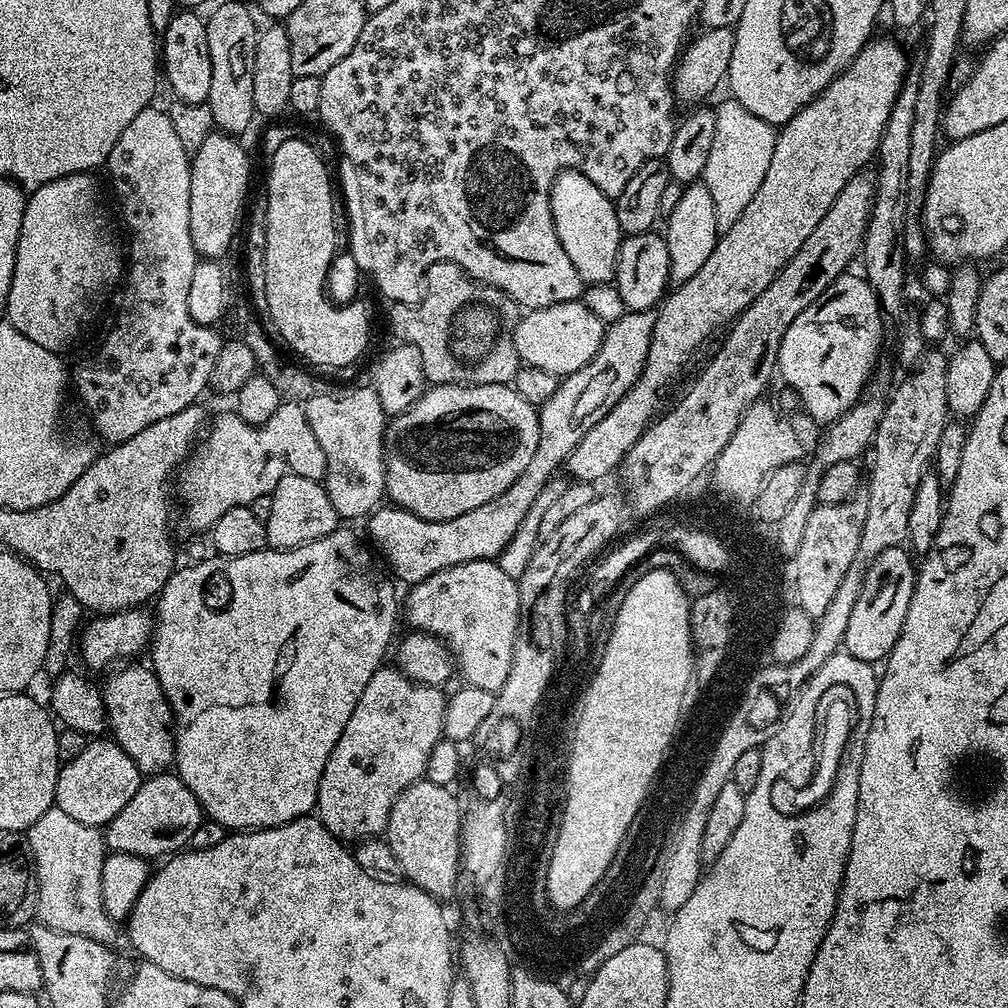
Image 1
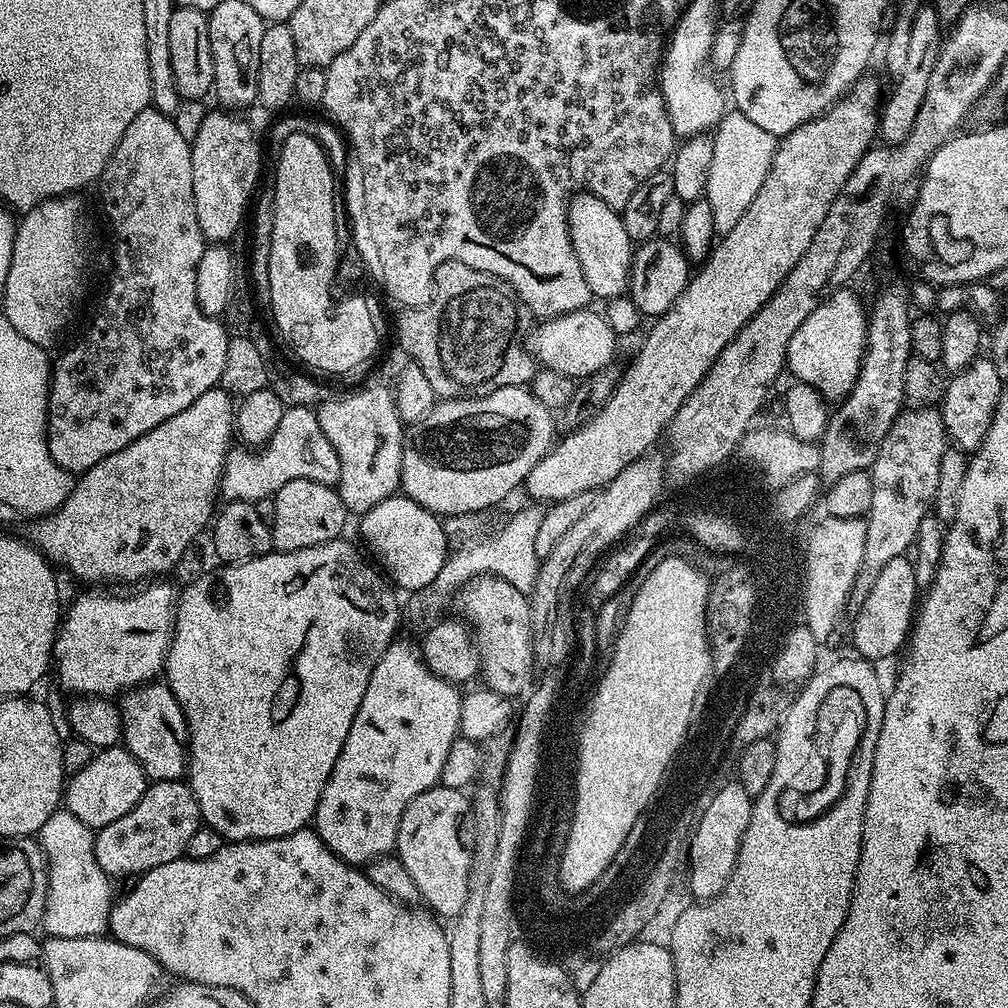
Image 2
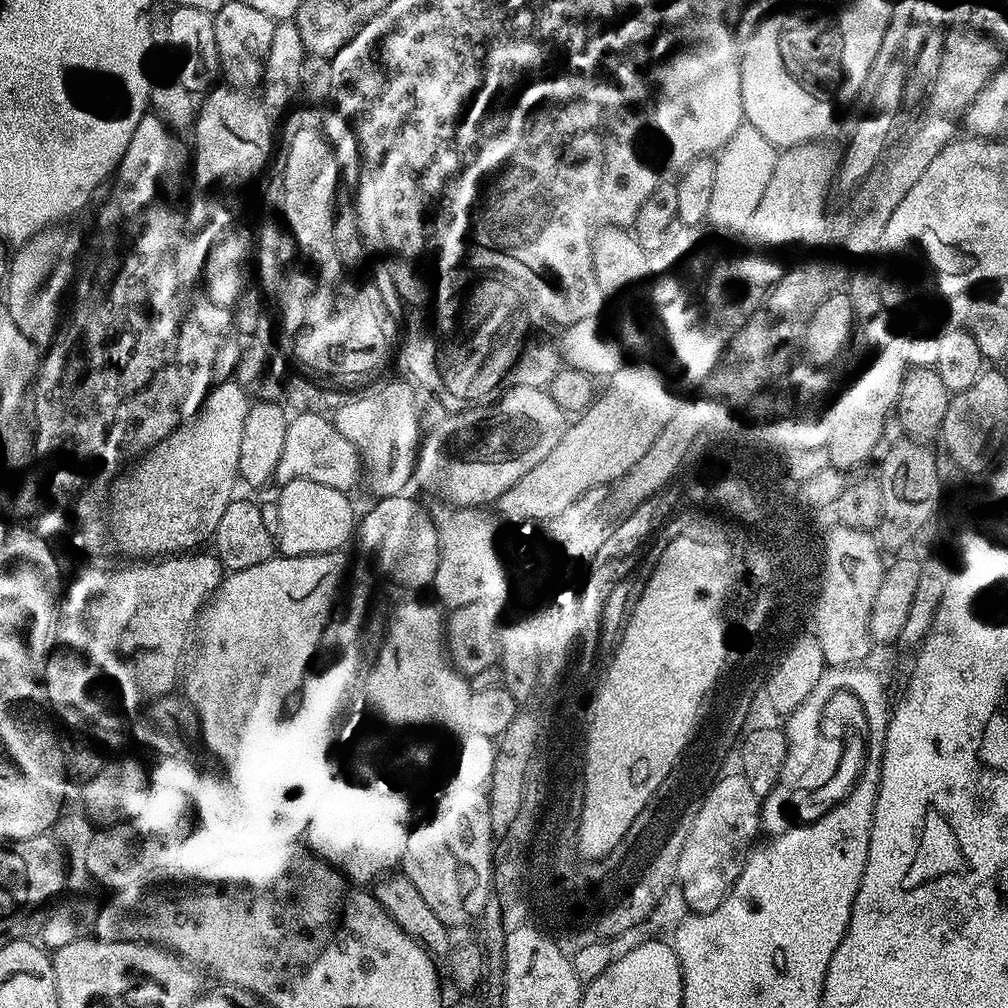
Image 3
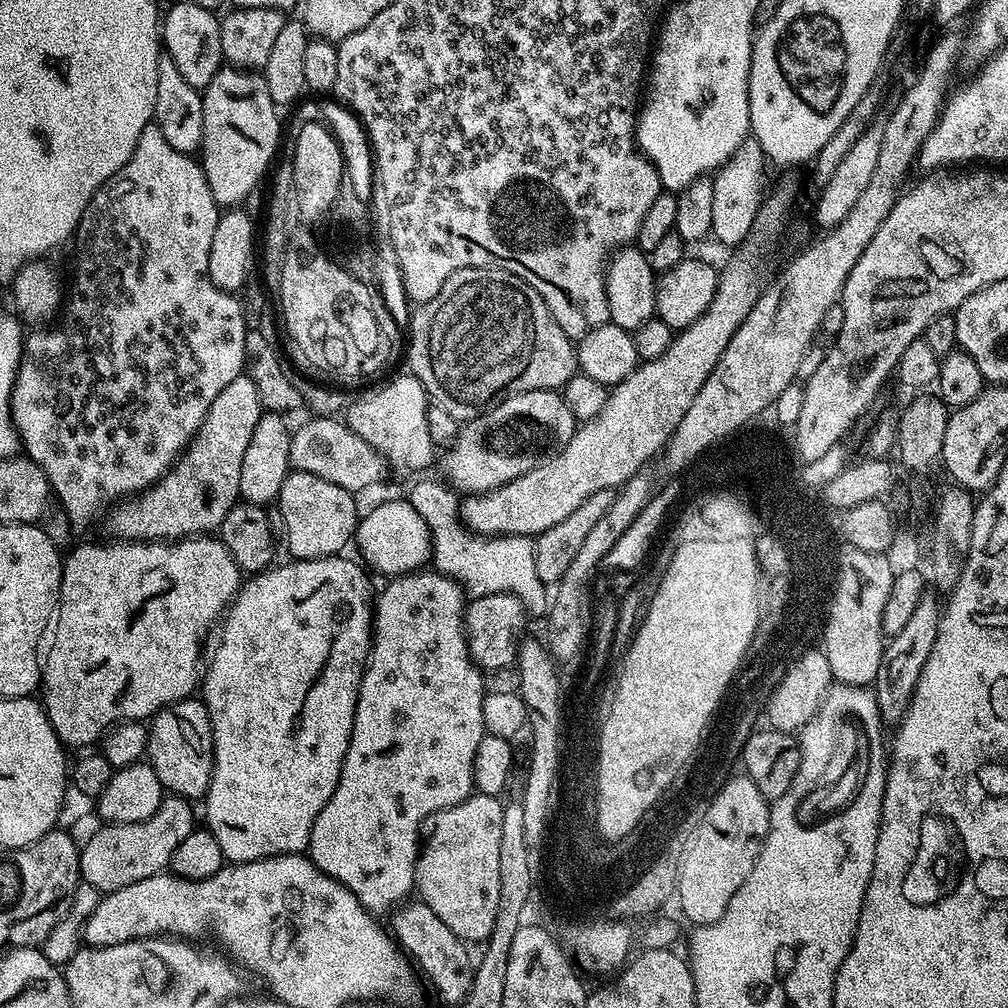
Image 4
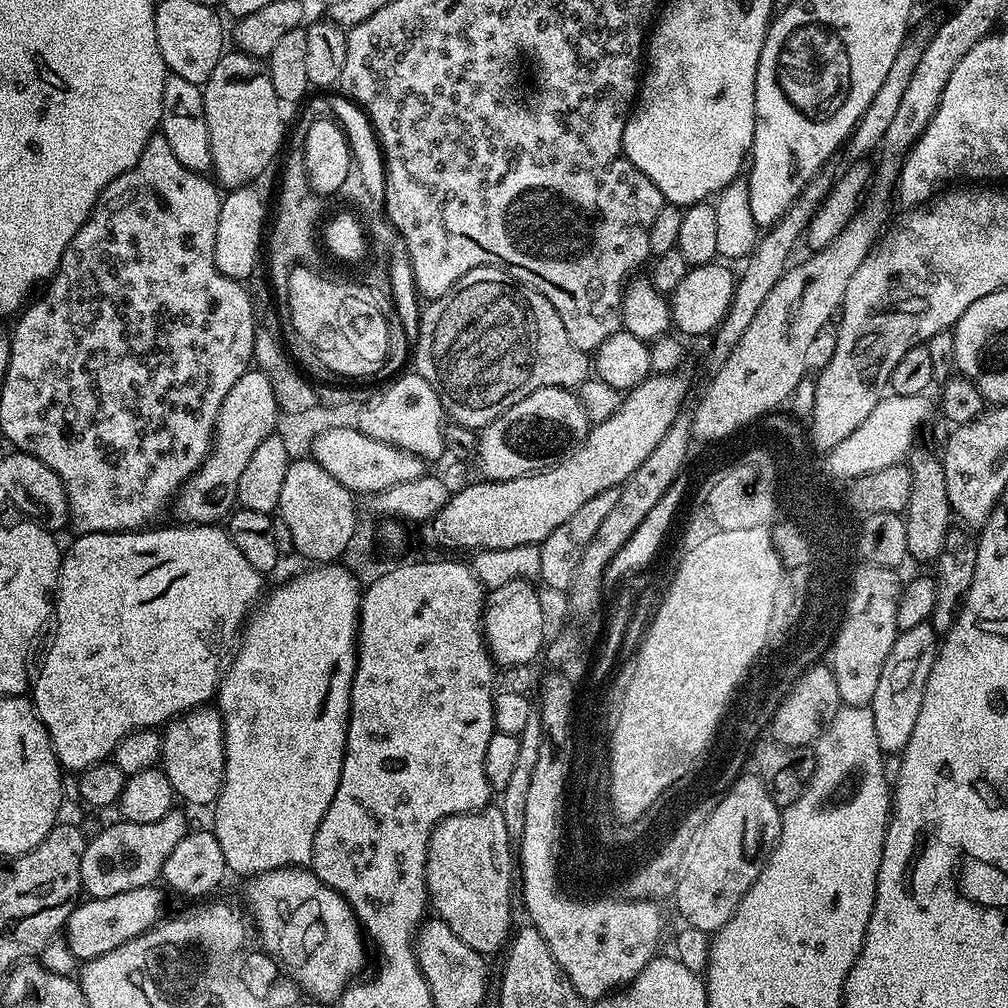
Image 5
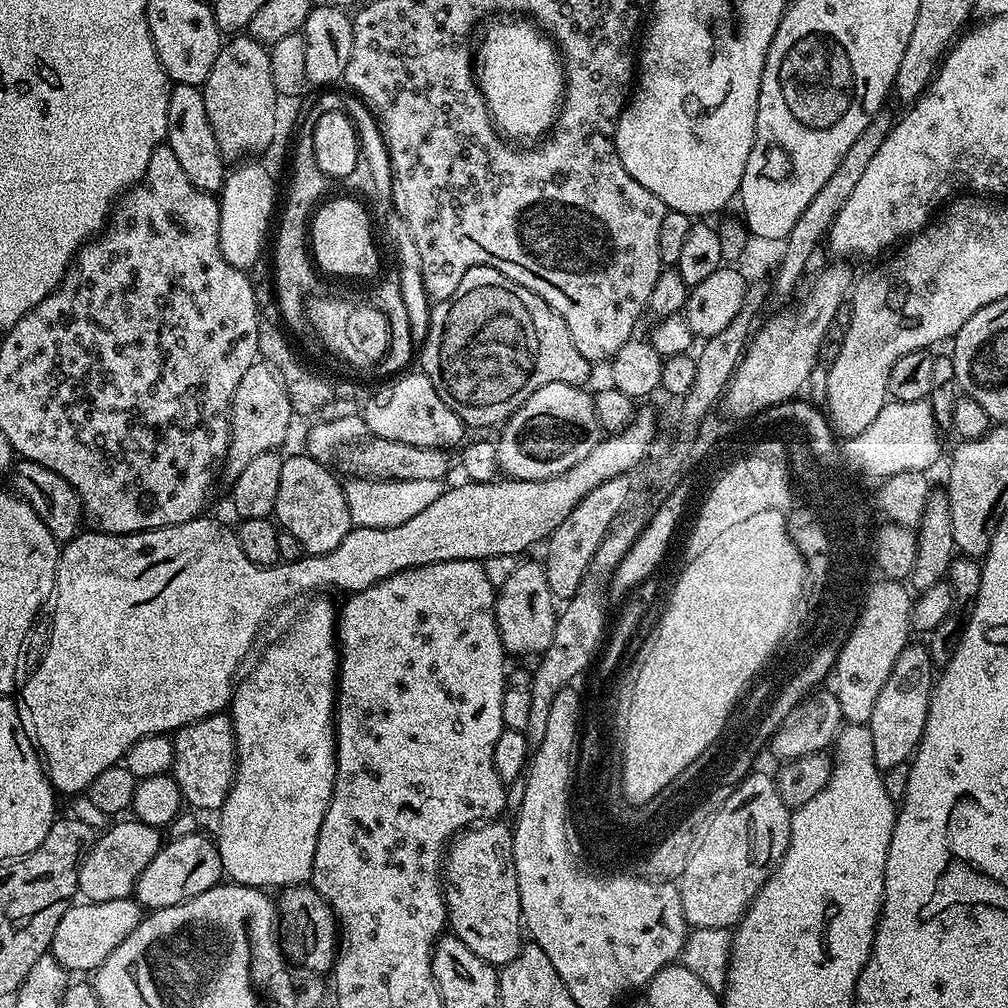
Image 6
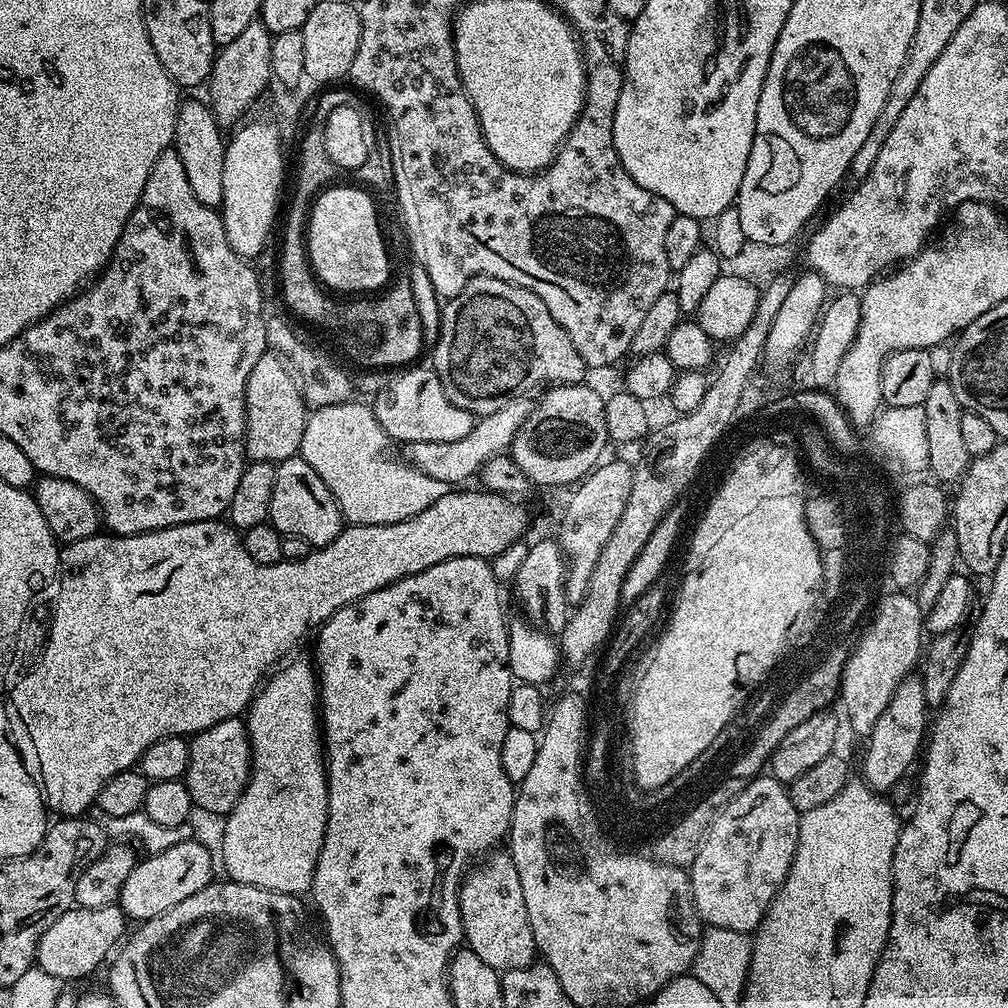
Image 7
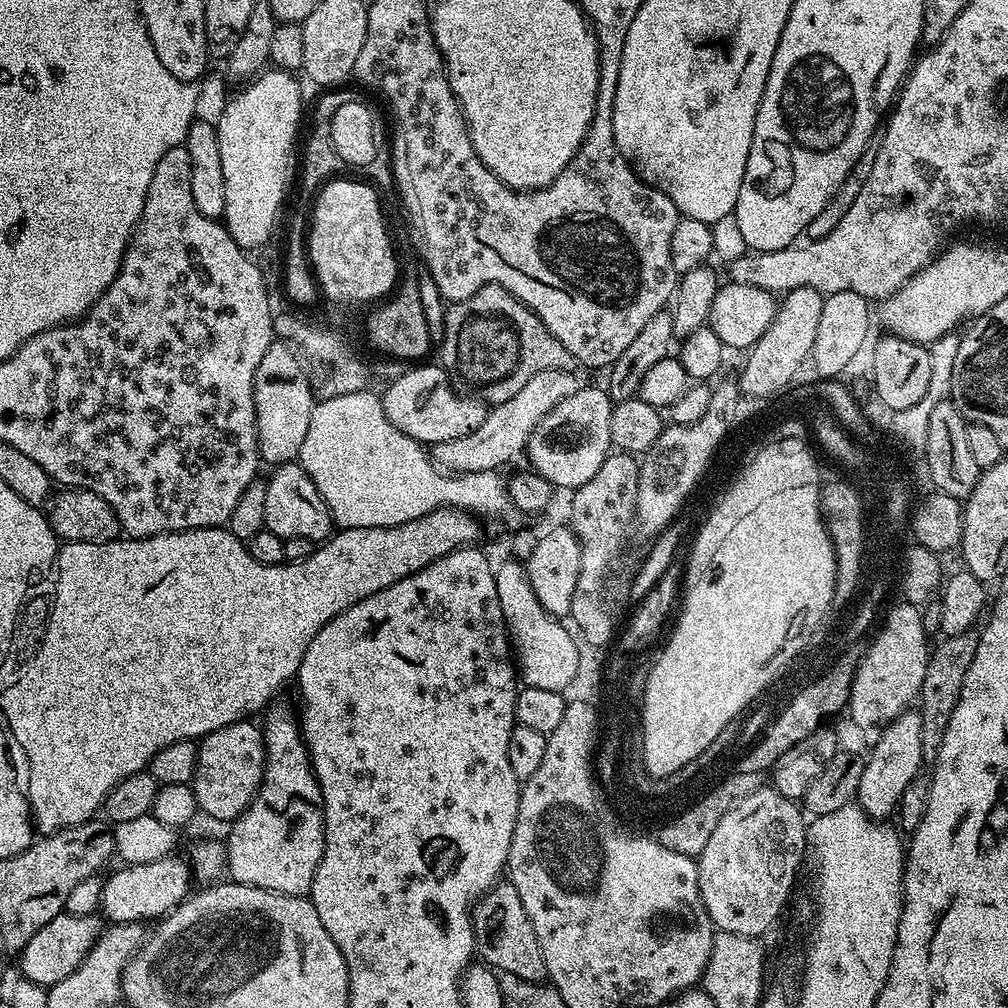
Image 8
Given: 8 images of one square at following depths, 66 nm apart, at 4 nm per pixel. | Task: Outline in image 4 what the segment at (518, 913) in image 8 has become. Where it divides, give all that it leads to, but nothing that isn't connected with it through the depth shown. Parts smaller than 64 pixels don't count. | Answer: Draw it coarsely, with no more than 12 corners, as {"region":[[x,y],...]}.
{"region":[[500,796],[434,812],[415,891],[487,941],[502,890]]}

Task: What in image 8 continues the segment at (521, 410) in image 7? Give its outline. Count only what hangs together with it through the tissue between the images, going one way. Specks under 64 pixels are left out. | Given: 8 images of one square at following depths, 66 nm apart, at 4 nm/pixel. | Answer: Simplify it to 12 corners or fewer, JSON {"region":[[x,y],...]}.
{"region":[[541,370],[489,407],[478,430],[431,445],[452,474],[503,469],[558,402],[575,371]]}

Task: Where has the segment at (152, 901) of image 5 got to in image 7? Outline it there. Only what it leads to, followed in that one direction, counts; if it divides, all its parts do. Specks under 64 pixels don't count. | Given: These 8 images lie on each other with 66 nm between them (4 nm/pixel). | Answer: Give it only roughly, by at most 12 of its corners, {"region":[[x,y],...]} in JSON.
{"region":[[116,904],[68,908],[42,934],[36,964],[80,980],[125,939]]}

